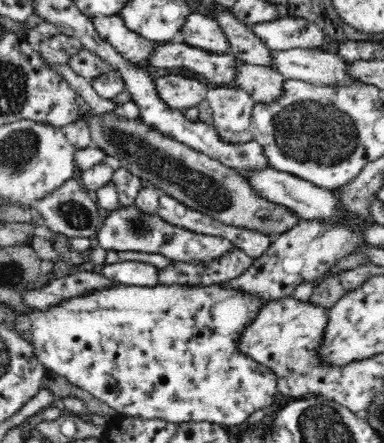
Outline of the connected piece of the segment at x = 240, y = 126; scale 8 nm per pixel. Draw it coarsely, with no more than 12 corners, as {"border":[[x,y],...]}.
{"border":[[210,87],[213,130],[225,143],[253,140],[248,91]]}

